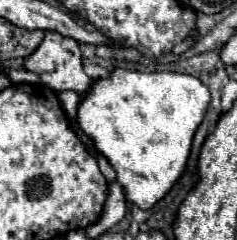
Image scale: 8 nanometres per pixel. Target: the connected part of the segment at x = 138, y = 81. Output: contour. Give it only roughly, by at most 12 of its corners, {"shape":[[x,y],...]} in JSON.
{"shape":[[115,67],[77,105],[125,199],[181,177],[209,105],[183,73]]}

